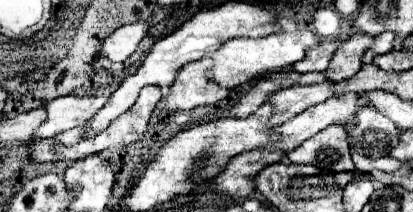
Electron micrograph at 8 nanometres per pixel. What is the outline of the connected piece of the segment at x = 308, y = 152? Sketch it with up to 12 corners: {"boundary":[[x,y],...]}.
{"boundary":[[342,124],[288,154],[294,164],[354,170]]}

